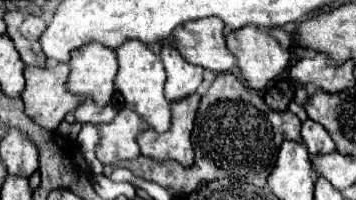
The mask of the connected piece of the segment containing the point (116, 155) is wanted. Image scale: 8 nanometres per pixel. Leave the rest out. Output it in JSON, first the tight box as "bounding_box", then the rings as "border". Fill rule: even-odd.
{"bounding_box":[95,109,141,163],"border":[[[121,109],[111,123],[99,125],[99,145],[95,157],[103,163],[115,163],[139,157],[139,145],[135,135],[141,131],[141,117],[133,109]]]}

